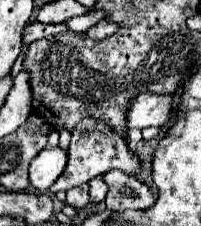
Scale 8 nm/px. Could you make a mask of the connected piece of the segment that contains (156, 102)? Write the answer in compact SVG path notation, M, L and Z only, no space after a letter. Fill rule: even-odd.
M137 94L129 102L127 114L127 126L143 130L147 126L163 126L169 122L171 114L171 96L159 96L159 94Z

